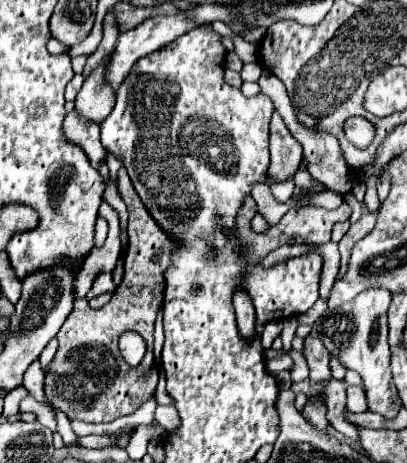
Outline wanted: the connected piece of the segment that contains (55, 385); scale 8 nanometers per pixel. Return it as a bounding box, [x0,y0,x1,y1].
[45,167,179,423]

